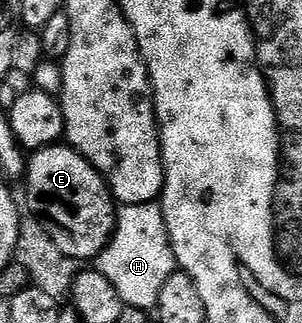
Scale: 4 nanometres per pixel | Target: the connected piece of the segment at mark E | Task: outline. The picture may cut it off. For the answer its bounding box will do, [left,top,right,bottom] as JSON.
[26,143,118,263]

